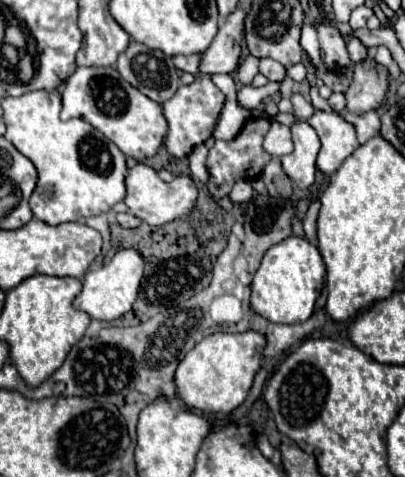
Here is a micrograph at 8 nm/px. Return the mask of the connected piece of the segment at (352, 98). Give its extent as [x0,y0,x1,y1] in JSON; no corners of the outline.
[345,60,387,114]

